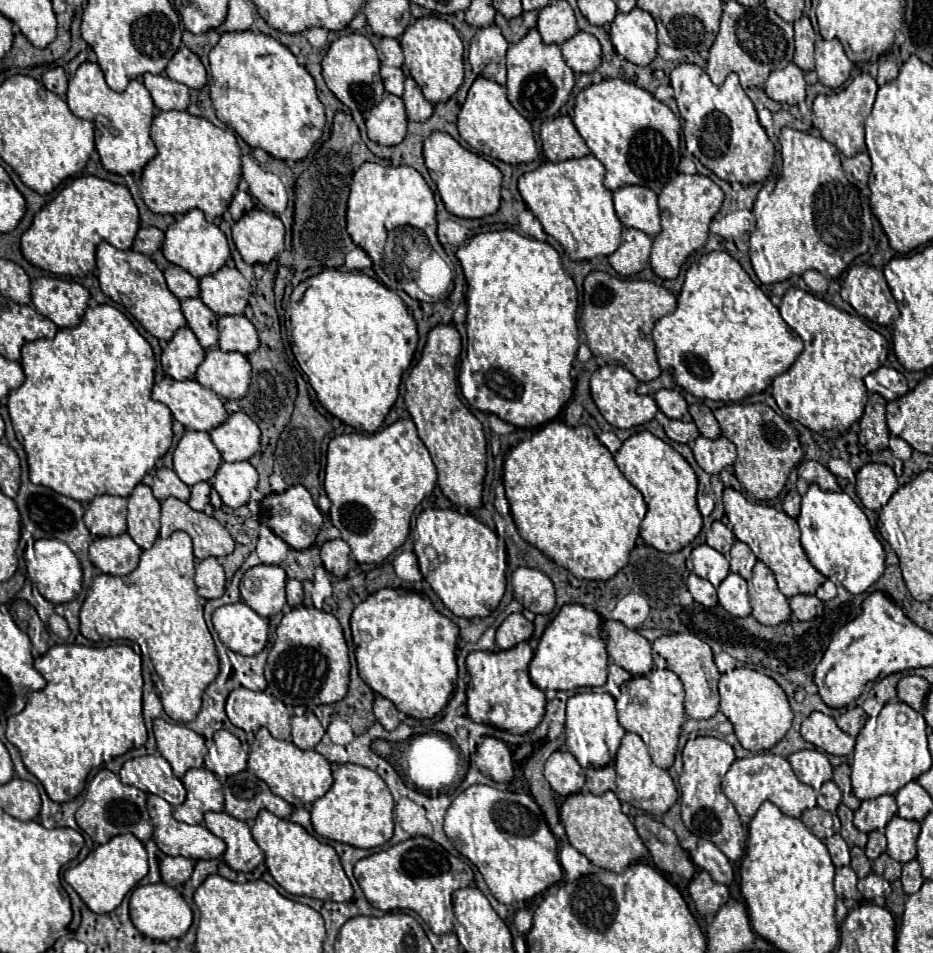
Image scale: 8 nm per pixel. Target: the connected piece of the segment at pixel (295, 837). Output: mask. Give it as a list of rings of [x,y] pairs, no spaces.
[[[263,809],[253,827],[253,839],[265,853],[265,865],[273,879],[291,895],[305,895],[321,901],[349,901],[353,897],[353,887],[341,867],[335,849],[329,843],[317,841],[301,825],[275,817],[271,811]]]

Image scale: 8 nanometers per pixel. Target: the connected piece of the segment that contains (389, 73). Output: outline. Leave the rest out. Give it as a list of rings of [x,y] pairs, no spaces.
[[[383,65],[383,67],[381,67],[381,79],[383,79],[383,83],[385,83],[385,91],[387,91],[387,93],[391,93],[391,95],[403,95],[405,75],[403,75],[401,69]]]

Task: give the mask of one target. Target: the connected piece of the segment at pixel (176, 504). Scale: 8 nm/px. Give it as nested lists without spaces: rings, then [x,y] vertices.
[[[167,497],[161,503],[161,537],[165,539],[173,531],[185,531],[193,539],[193,553],[195,553],[195,557],[199,561],[205,559],[205,557],[225,557],[235,547],[233,537],[229,535],[229,531],[215,517],[209,517],[203,511],[195,511],[187,503],[183,503],[183,501],[175,499],[175,497]]]

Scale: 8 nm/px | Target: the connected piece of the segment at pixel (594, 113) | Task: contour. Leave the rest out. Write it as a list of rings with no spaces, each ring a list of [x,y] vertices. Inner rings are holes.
[[[603,79],[597,85],[585,87],[575,97],[573,123],[579,135],[585,139],[591,153],[605,165],[607,169],[605,187],[609,191],[615,191],[625,185],[643,185],[653,189],[655,193],[661,193],[663,185],[677,177],[677,165],[681,159],[681,153],[679,153],[681,123],[667,105],[663,105],[649,91],[637,87],[635,83],[627,83],[623,79]]]

